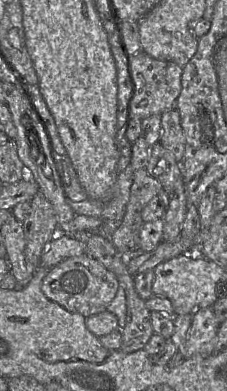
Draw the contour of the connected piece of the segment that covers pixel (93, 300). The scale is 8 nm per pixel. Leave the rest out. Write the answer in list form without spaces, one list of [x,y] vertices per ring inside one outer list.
[[[86,254],[63,260],[48,271],[41,284],[41,290],[48,299],[86,318],[104,311],[114,299],[118,287],[116,276]]]

